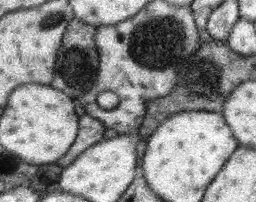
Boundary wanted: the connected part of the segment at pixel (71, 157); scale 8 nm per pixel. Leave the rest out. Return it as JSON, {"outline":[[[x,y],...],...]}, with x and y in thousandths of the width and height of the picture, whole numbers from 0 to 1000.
{"outline":[[[332,564],[316,579],[313,604],[316,634],[309,639],[305,693],[293,698],[289,718],[273,723],[277,762],[246,772],[234,797],[219,802],[230,832],[273,822],[316,757],[402,693],[414,619],[395,589]]]}

